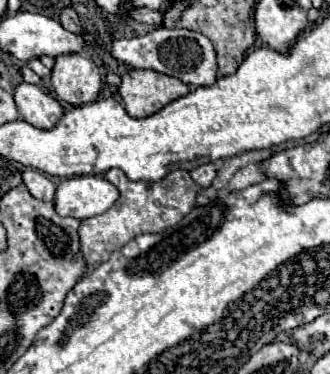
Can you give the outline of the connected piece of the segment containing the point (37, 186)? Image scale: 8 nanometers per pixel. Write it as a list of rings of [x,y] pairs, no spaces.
[[[26,169],[22,173],[22,179],[28,187],[28,191],[36,197],[36,199],[42,199],[42,201],[52,201],[54,199],[54,191],[56,191],[56,185],[40,171],[36,169]]]

